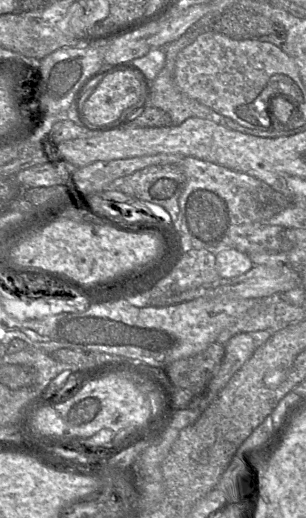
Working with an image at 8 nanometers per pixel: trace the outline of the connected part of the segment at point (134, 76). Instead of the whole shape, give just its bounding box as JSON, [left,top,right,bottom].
[78,70,144,131]

